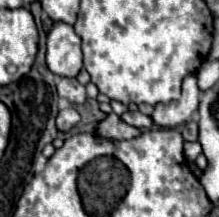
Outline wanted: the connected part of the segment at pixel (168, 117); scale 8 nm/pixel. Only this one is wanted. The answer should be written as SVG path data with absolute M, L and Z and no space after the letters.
M189 74L183 80L183 92L181 92L181 98L179 100L169 102L169 104L157 104L155 106L155 112L151 114L153 122L157 126L161 126L161 128L181 126L197 110L199 96L201 96L201 90L197 88L197 78L195 78L195 74Z

